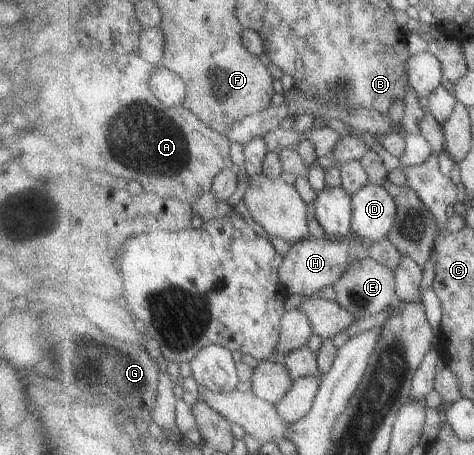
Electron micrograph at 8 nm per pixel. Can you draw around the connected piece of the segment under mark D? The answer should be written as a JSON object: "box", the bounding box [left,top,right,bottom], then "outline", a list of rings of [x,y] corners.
{"box":[352,182,397,242],"outline":[[[368,182],[352,195],[352,236],[379,242],[395,225],[397,203],[384,187]]]}

